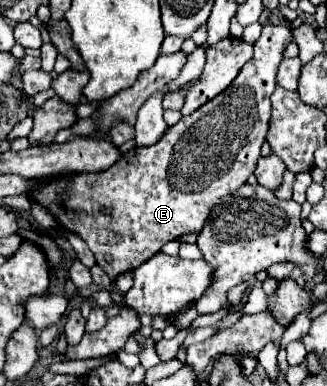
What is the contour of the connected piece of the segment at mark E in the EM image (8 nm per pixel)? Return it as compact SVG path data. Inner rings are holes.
M265 25L261 37L259 37L259 39L255 41L255 45L253 45L253 47L255 47L253 59L243 65L241 73L233 79L233 85L229 85L229 89L225 89L225 91L219 93L215 99L211 99L209 103L205 103L203 107L199 107L195 113L181 117L181 121L175 123L175 125L171 125L171 127L165 131L165 135L163 135L155 145L135 147L135 149L127 151L115 165L111 165L107 171L101 171L101 173L75 173L75 175L71 173L71 175L49 177L49 179L31 179L31 181L29 181L29 191L27 191L27 195L29 195L35 203L39 203L41 207L45 207L51 215L57 215L57 211L59 211L59 225L61 225L63 229L79 235L79 237L89 245L89 249L95 253L97 265L101 265L111 279L115 279L115 277L121 275L121 273L127 273L127 271L137 269L141 263L145 263L147 259L151 259L155 253L159 253L161 247L163 247L167 241L179 239L179 237L185 235L185 233L199 233L199 231L203 229L207 217L211 215L213 207L215 207L223 197L235 193L241 185L245 185L247 179L249 179L249 175L253 175L253 171L255 171L255 167L257 167L257 161L259 161L259 157L261 157L259 151L261 151L261 147L263 147L263 143L265 143L265 139L267 139L267 131L269 131L269 119L271 119L271 99L269 99L269 97L271 97L271 93L273 93L275 87L277 87L277 79L275 79L275 77L277 77L277 67L279 67L279 63L281 63L281 59L283 59L283 49L285 49L285 45L287 45L291 39L293 39L293 35L291 35L291 29L289 29L287 25ZM105 255L111 255L113 259L111 259L111 261L105 261Z

